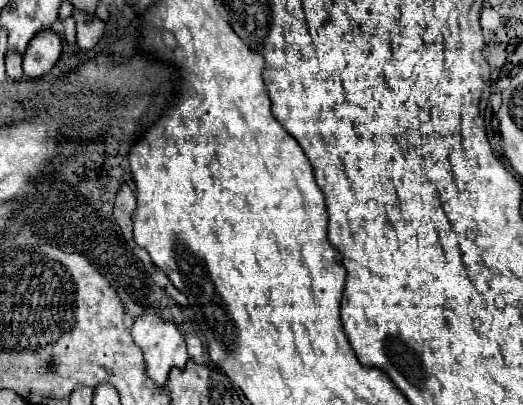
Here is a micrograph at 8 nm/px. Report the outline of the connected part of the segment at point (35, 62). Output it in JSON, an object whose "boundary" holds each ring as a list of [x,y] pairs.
{"boundary":[[[43,30],[37,34],[25,54],[23,54],[23,74],[27,78],[41,78],[49,74],[57,64],[57,54],[61,50],[61,38],[53,30]]]}

